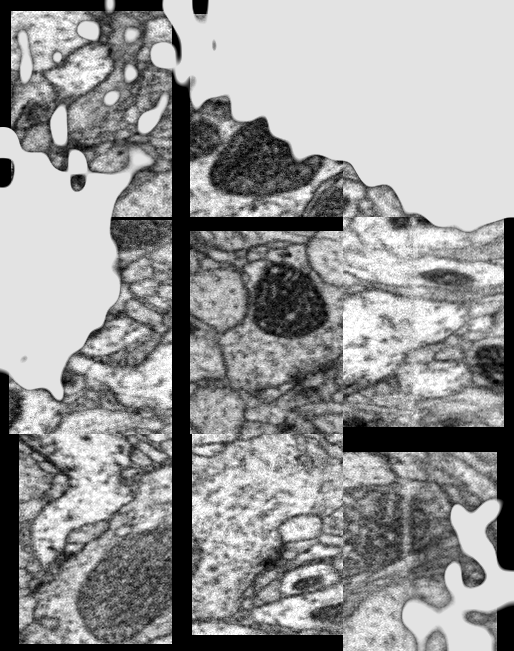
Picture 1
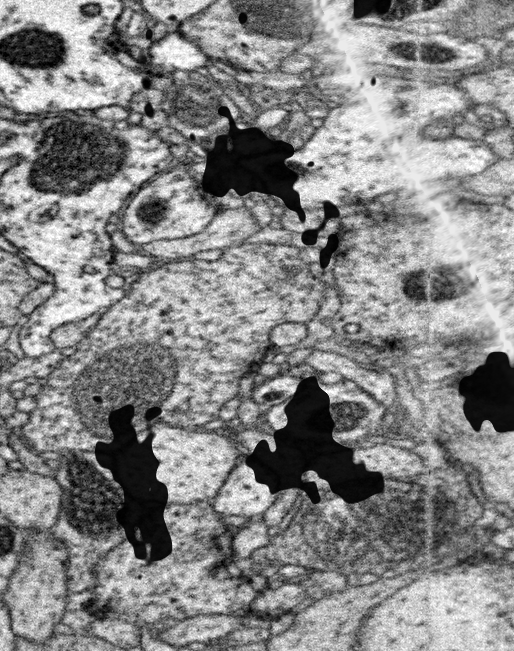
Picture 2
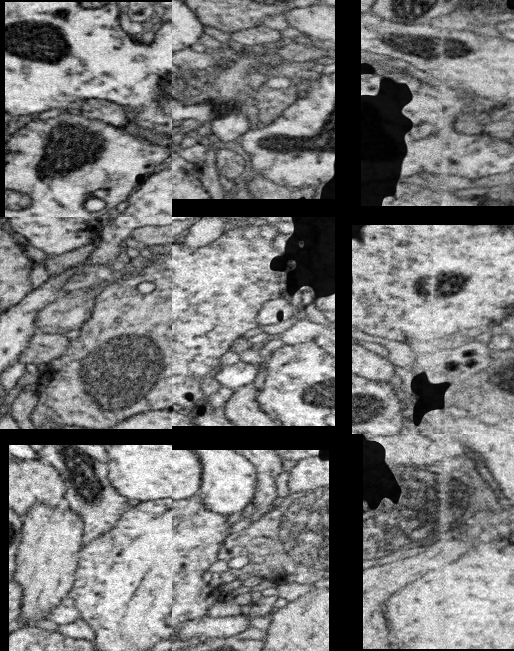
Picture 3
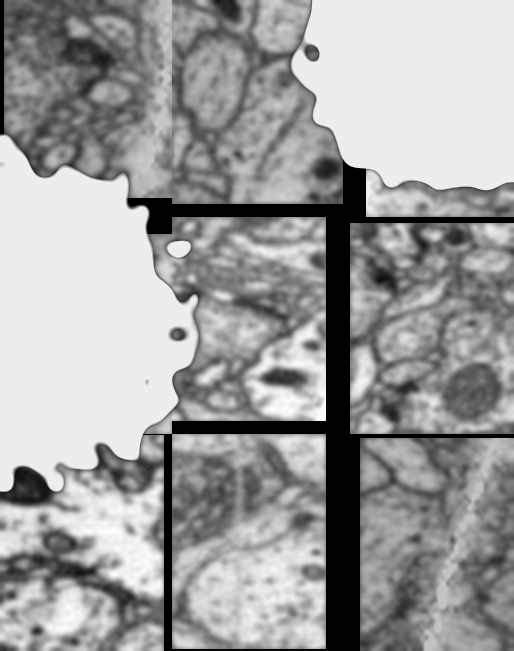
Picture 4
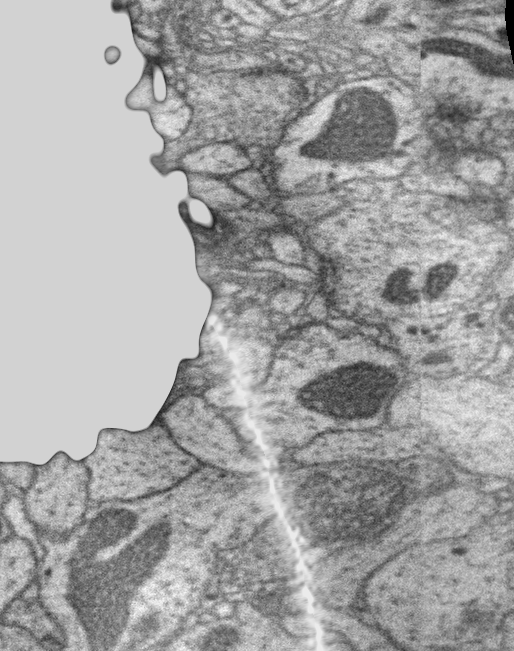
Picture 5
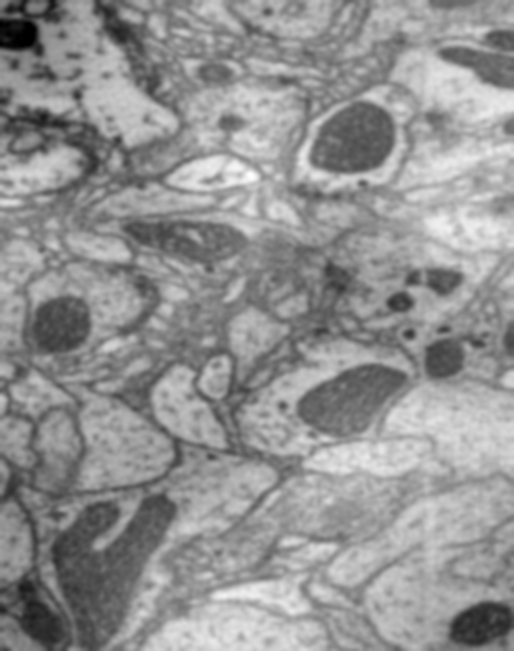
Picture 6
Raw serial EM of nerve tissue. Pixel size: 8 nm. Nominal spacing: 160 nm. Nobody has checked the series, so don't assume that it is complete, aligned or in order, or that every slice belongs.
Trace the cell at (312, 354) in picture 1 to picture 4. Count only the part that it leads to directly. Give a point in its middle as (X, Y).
(230, 0)

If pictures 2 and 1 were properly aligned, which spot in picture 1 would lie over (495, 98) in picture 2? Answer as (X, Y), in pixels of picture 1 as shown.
(489, 317)

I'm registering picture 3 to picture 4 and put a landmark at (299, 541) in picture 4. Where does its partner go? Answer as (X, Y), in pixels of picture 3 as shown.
(504, 552)

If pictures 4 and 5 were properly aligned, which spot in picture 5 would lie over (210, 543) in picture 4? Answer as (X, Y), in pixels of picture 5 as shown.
(392, 546)

